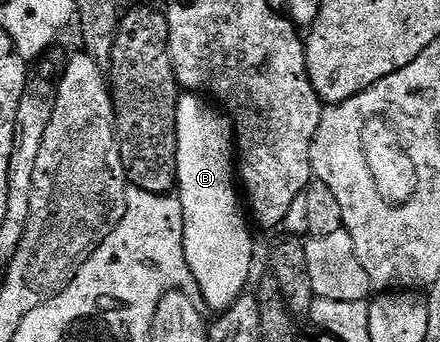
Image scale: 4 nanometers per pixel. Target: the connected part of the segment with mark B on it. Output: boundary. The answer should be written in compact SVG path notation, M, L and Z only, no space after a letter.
M181 94L175 115L178 137L176 196L183 209L183 249L193 284L205 303L219 313L239 299L245 290L254 259L254 243L248 227L242 197L236 179L235 132L232 121L215 106L210 107L199 94Z

